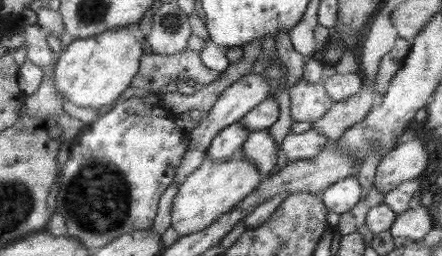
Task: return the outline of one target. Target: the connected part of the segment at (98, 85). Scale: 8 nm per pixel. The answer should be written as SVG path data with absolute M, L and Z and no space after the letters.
M140 21L132 23L131 26L107 30L93 37L65 43L66 50L61 52L53 72L53 83L62 103L67 98L67 101L77 107L99 109L103 105L113 103L131 85L132 79L139 71L140 59L144 54L141 45L146 40L146 35L139 25Z

